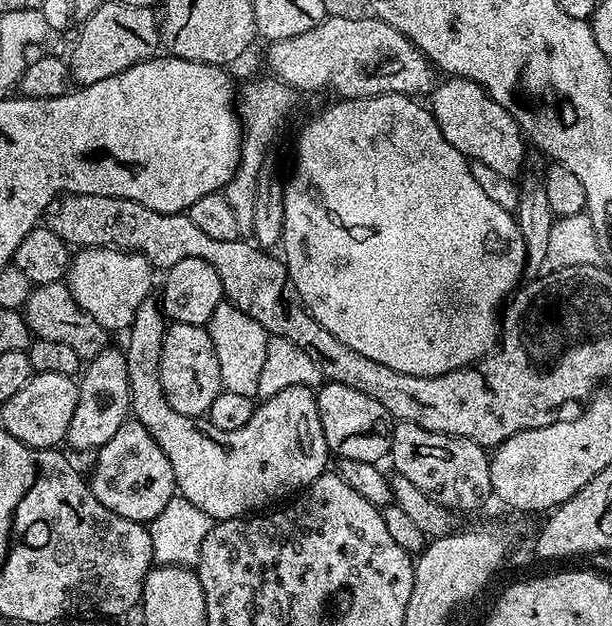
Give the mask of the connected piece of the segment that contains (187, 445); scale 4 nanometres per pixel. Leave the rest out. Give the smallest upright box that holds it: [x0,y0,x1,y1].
[122,306,330,521]

